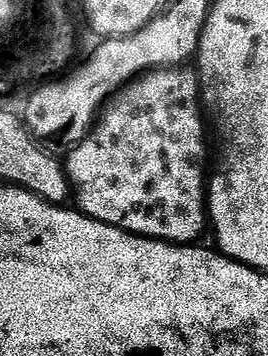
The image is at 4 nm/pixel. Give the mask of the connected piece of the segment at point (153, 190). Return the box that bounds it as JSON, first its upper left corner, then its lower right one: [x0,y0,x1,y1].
[65,66,209,245]

